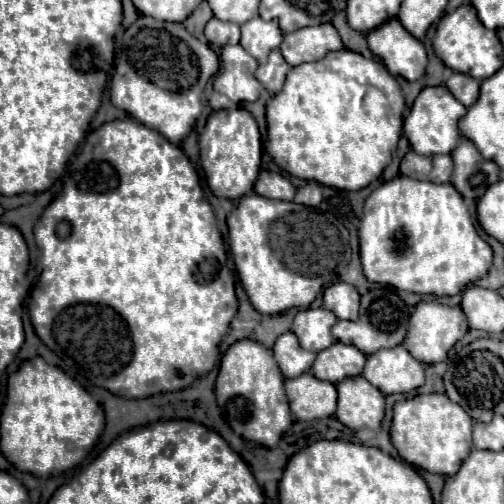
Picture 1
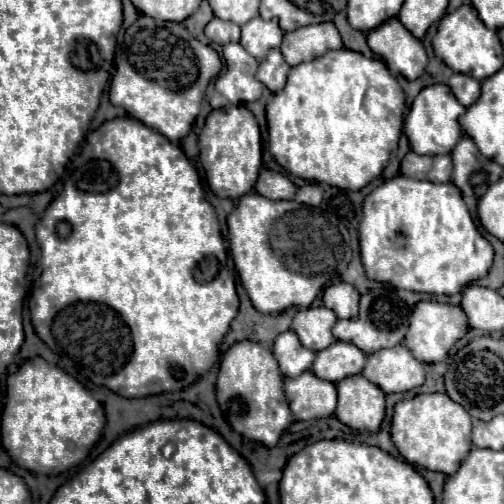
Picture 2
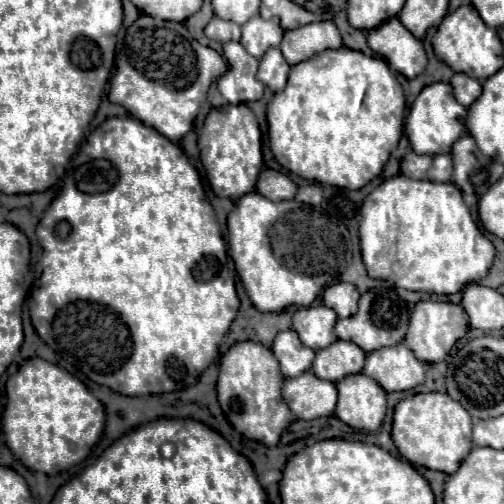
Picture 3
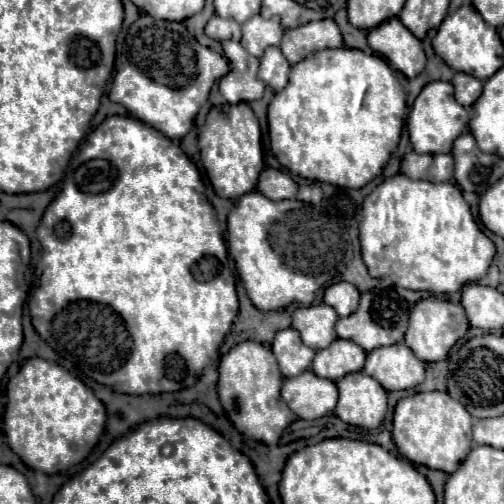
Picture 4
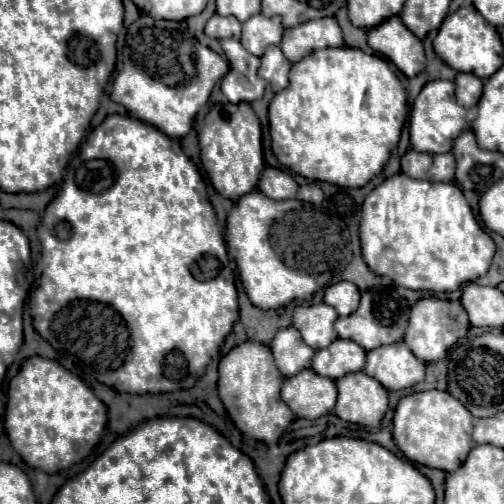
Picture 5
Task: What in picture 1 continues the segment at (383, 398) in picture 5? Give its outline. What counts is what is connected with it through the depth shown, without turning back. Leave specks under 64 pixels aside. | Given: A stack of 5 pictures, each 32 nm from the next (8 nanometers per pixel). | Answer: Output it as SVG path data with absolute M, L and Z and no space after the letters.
M364 376L344 378L336 384L338 410L336 418L352 430L378 430L384 418L384 394Z

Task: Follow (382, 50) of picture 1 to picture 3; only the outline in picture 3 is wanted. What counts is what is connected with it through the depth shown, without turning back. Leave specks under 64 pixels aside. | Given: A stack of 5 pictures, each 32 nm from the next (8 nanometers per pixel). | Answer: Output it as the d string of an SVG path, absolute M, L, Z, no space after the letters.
M390 18L372 32L368 32L368 46L380 54L390 70L416 78L426 68L426 52L418 38L414 38L398 18Z

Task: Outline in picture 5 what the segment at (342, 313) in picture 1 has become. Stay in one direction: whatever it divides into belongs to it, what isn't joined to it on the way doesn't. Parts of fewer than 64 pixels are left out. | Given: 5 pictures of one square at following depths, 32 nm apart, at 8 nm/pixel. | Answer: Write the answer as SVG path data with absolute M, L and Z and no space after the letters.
M336 282L326 288L324 302L328 306L336 308L336 312L340 316L350 316L358 308L360 292L358 292L356 284L352 284L352 282Z

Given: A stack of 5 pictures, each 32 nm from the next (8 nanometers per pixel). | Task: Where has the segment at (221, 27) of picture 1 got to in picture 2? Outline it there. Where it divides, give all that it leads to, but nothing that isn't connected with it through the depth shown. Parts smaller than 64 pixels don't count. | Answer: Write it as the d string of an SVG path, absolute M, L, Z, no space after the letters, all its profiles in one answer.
M212 18L206 24L204 34L218 44L226 44L226 42L238 42L240 40L240 26L234 22L226 22L220 18Z

